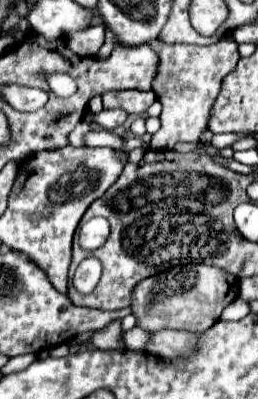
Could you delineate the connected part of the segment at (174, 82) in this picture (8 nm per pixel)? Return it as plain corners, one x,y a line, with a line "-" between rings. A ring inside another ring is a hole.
223,35
217,43
199,47
199,45
165,45
161,41
149,43
157,49
161,57
157,81
153,81
153,91
163,105
161,111
161,129
151,139
151,149
173,149
179,141
199,141
203,129
209,121
209,109
217,97
221,81
231,73
239,61
237,43
231,35

